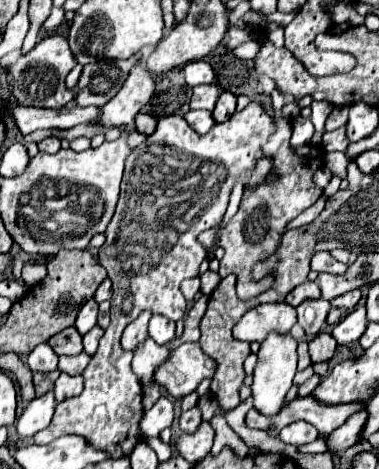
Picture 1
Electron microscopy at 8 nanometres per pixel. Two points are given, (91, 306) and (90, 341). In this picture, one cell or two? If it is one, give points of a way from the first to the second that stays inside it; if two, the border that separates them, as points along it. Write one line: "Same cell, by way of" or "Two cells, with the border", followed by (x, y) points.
Two cells, with the border (83, 336), (86, 335), (86, 333), (88, 333), (88, 331), (90, 331), (90, 329), (92, 329), (92, 327), (95, 327), (97, 324)

